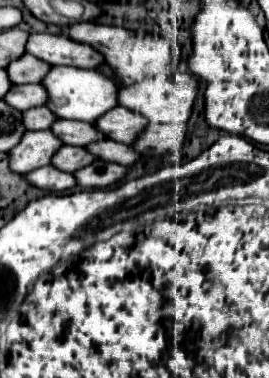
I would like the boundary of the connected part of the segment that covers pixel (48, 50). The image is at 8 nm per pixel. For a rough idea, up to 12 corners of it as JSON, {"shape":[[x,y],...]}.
{"shape":[[30,34],[26,54],[52,66],[96,68],[102,54],[66,36]]}

